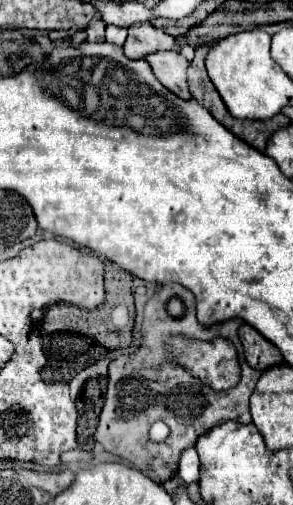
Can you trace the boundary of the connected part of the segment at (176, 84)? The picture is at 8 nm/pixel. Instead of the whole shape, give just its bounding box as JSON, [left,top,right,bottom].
[145,50,193,100]

